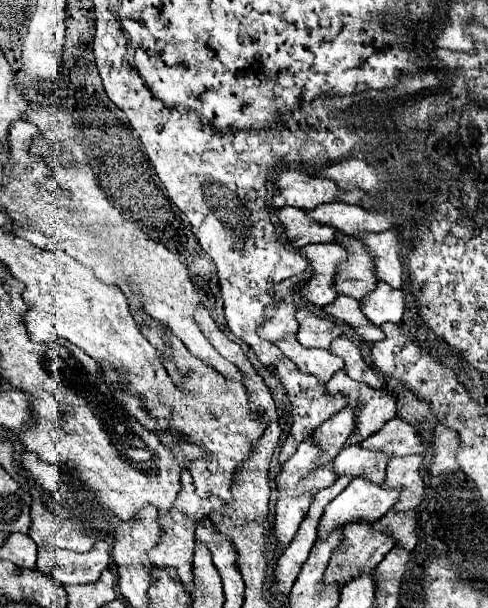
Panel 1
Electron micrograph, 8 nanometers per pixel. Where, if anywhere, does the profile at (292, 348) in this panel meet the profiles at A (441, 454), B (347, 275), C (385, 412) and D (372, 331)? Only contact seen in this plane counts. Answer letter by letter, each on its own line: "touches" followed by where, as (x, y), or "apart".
A: apart
B: apart
C: touches (334, 373)
D: apart

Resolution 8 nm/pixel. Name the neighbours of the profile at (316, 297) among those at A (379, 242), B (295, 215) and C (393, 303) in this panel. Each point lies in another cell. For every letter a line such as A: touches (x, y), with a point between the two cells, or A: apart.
A: apart
B: touches (317, 243)
C: apart

